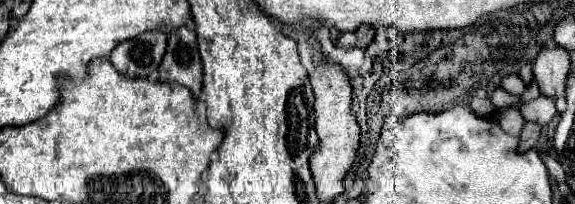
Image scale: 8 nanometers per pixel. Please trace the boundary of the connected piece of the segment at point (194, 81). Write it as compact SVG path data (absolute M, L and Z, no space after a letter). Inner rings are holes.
M180 27L168 33L166 55L160 63L160 81L174 81L188 87L196 97L202 89L202 63L196 45L196 33Z

